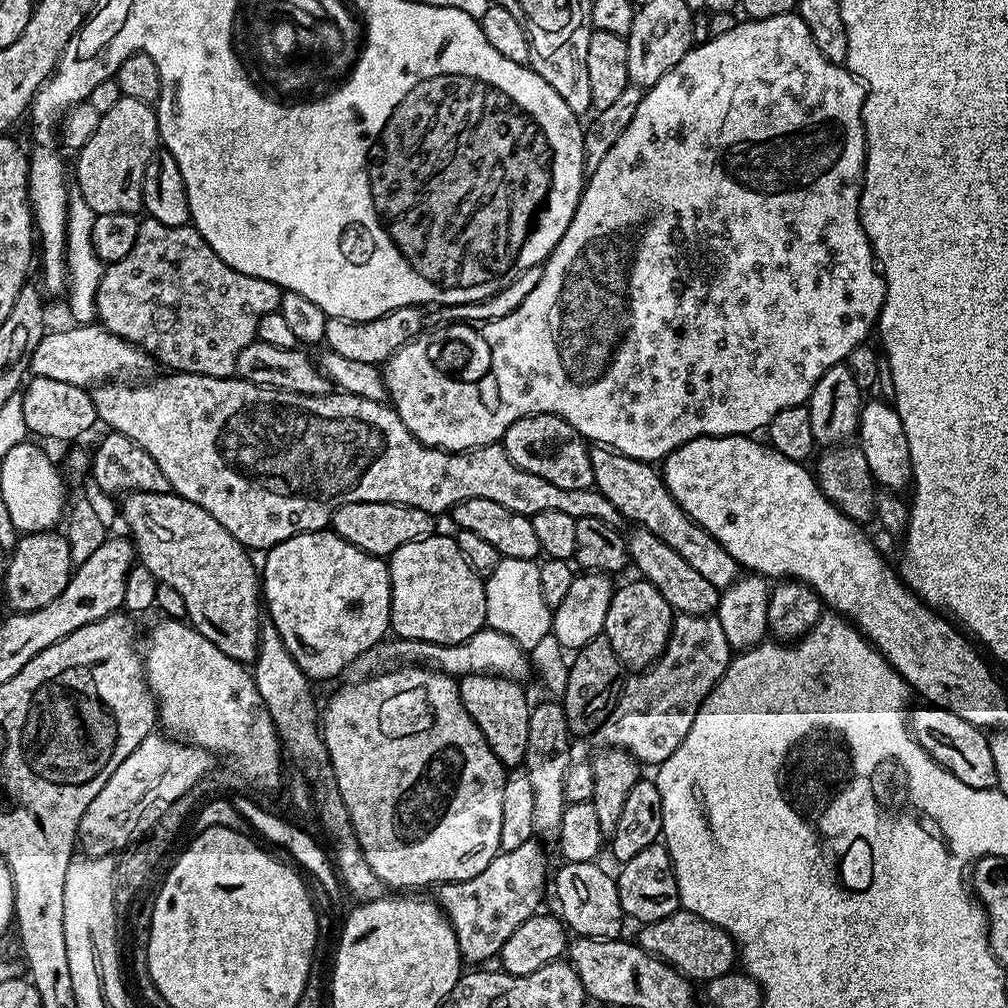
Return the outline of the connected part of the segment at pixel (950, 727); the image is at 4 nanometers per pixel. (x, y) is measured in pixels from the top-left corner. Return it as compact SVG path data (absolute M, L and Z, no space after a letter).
M935 706L923 707L914 709L912 713L909 711L906 716L908 733L915 738L918 746L922 746L922 750L926 750L926 754L930 754L936 764L941 764L947 772L954 774L958 782L966 782L966 786L978 790L996 788L994 754L990 754L988 736L950 710Z

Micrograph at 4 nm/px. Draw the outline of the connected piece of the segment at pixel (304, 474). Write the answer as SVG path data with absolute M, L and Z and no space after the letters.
M172 372L171 374L164 375L168 376L162 377L161 380L149 379L147 382L105 382L103 384L95 385L95 387L91 389L91 394L92 401L94 402L94 410L96 411L96 419L101 425L105 424L105 429L122 434L126 438L130 438L130 442L138 442L138 446L142 446L142 450L146 450L146 454L150 454L150 458L154 458L154 462L158 462L158 470L162 470L162 474L166 474L168 487L171 491L175 492L177 496L181 496L190 502L194 502L198 506L202 506L202 510L206 510L206 514L210 514L210 518L214 518L217 522L222 522L222 526L226 526L226 530L230 530L230 534L234 539L249 550L255 550L255 548L267 550L273 548L278 542L286 542L286 538L290 538L291 536L297 536L303 532L318 532L327 529L332 523L332 516L338 510L338 506L349 504L350 502L390 502L391 504L405 504L406 506L417 508L423 512L439 514L439 512L447 513L455 506L455 504L461 504L466 498L490 498L490 502L498 502L498 506L506 506L506 510L514 510L523 516L537 516L542 510L562 510L562 514L570 514L576 521L581 520L582 518L602 518L602 522L606 522L615 528L620 528L622 524L620 511L616 509L616 507L614 507L602 493L596 491L595 487L583 488L582 490L562 490L562 486L554 486L554 482L546 482L546 478L538 478L538 474L530 474L526 470L522 470L511 458L509 458L506 454L506 450L499 443L487 444L484 448L473 448L471 452L450 453L443 452L441 448L431 448L430 446L426 446L422 442L418 442L418 438L414 438L414 434L410 434L410 430L406 428L395 408L378 400L367 400L361 396L351 396L349 392L342 392L339 390L323 396L303 396L297 392L279 392L277 388L260 388L257 384L251 384L249 380L225 378L222 376L199 376L193 372Z

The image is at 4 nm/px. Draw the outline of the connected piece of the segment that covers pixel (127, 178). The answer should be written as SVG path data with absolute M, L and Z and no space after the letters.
M121 96L111 110L101 112L94 138L78 149L76 172L74 168L74 184L80 187L78 195L86 198L97 216L107 212L139 213L144 203L144 175L160 147L155 107L138 102L138 98Z

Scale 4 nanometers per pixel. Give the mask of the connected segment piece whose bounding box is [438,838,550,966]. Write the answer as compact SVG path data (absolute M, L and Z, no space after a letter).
M533 838L522 842L518 850L500 852L474 878L454 880L451 884L439 885L438 903L452 923L454 934L458 938L461 957L469 965L480 966L483 960L499 957L506 938L534 915L537 915L540 899L544 896L544 887L550 884L548 856L544 848Z

